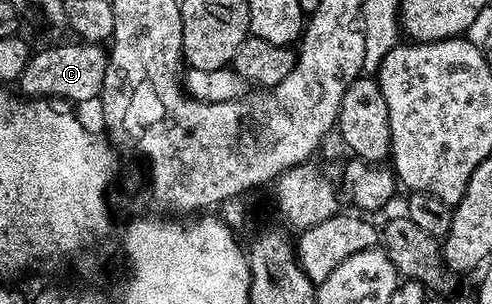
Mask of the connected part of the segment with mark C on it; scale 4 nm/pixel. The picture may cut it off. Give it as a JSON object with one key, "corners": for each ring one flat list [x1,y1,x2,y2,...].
{"corners":[[71,42,48,47,45,51,37,50,33,54,18,80,19,90,25,96,63,99,72,105,88,103,91,99,93,102,99,96,102,77,106,77,108,51,99,43]]}

